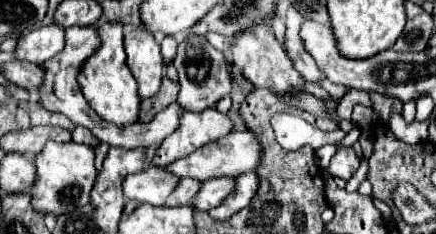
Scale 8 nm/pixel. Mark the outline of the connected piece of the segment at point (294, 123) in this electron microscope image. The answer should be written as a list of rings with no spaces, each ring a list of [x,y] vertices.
[[[274,114],[272,116],[272,128],[276,134],[278,144],[284,150],[298,150],[304,144],[308,144],[314,150],[324,146],[324,144],[334,144],[338,142],[338,136],[346,136],[342,130],[336,132],[322,132],[314,126],[310,126],[306,120],[290,114]]]

